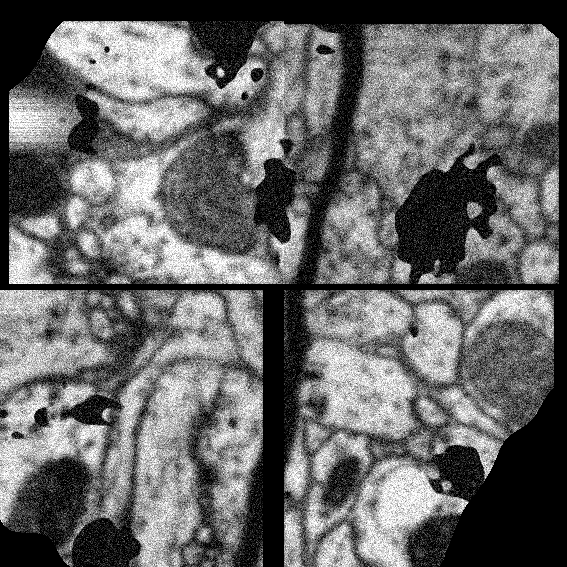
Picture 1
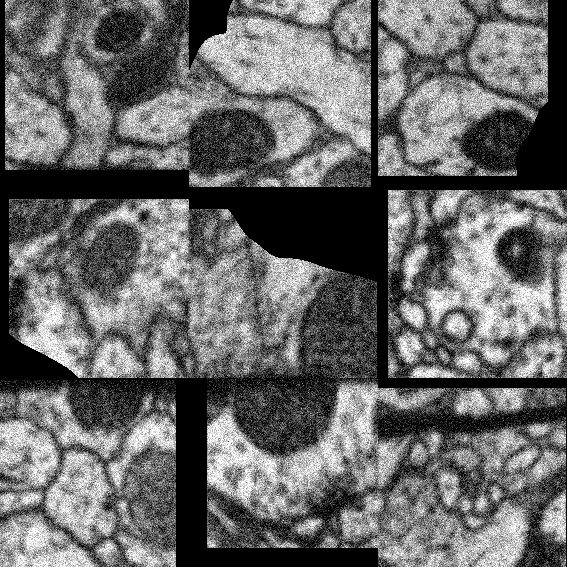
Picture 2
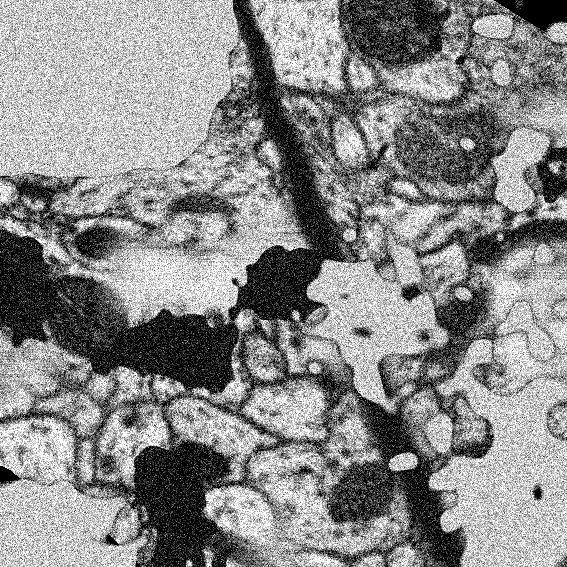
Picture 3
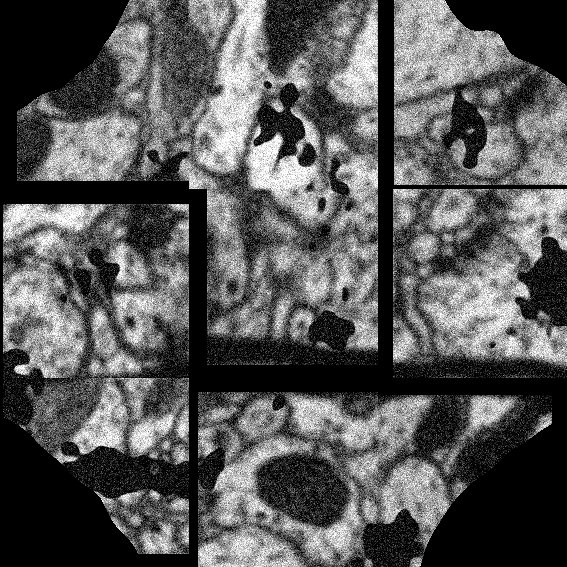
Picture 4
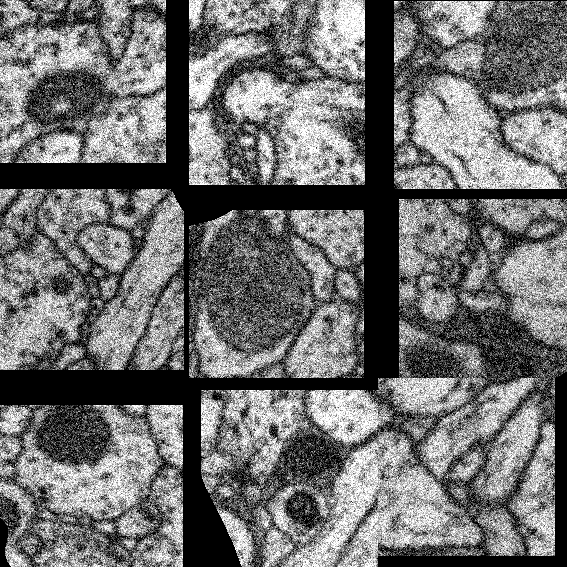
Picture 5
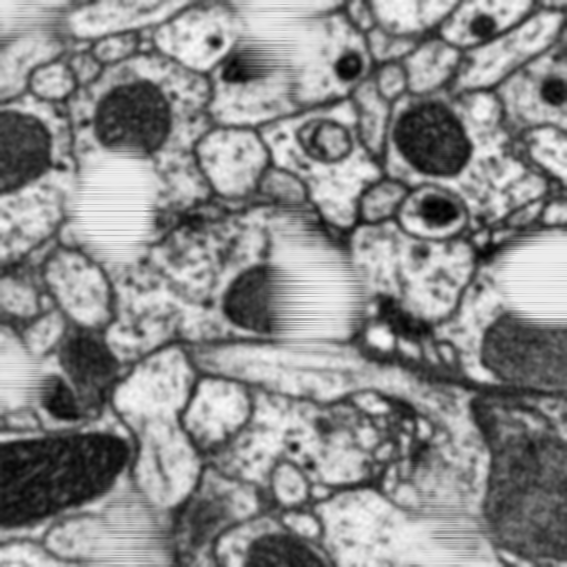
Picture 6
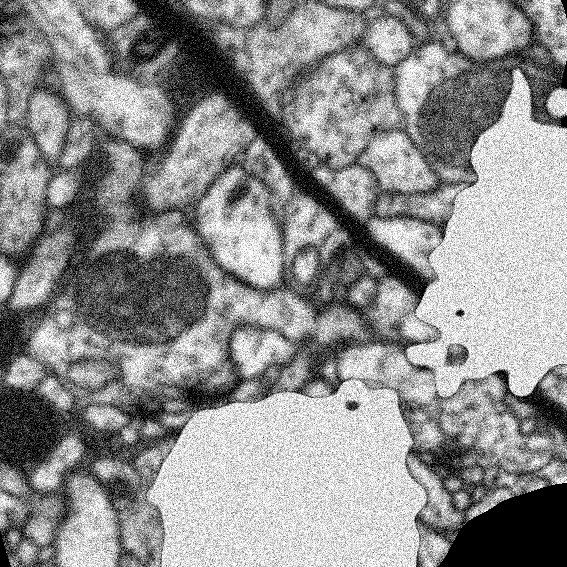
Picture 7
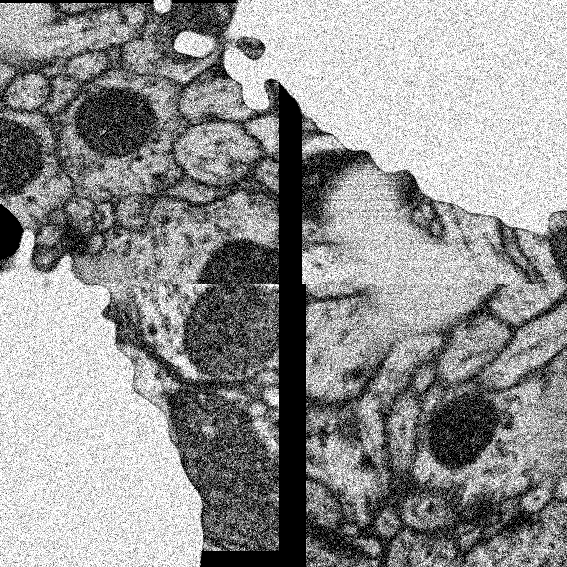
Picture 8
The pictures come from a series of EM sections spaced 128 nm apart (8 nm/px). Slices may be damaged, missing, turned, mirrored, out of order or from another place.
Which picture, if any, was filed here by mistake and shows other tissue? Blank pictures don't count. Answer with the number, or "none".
none

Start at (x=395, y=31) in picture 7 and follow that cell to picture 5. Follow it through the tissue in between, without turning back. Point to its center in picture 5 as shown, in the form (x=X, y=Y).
(x=13, y=421)

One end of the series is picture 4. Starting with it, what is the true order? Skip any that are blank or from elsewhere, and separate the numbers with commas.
4, 3, 6, 8, 2, 5, 1, 7

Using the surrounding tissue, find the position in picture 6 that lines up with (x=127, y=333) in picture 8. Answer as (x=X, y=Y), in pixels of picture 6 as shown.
(x=420, y=346)

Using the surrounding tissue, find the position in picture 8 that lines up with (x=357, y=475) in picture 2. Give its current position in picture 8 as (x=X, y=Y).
(x=262, y=205)

